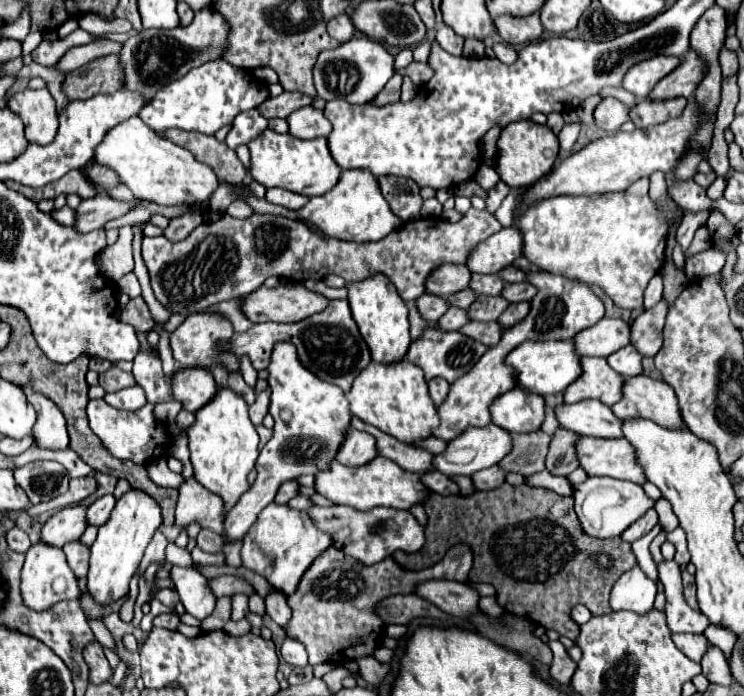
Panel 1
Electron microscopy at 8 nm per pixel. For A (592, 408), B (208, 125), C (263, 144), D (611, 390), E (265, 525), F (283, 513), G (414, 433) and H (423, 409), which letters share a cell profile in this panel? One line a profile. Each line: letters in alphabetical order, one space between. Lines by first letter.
A
B
C
D
E F
G H

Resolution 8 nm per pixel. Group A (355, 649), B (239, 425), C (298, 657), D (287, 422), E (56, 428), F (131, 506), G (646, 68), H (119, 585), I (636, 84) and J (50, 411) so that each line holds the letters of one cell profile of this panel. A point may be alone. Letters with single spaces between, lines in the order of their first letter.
A
B
C
D
E J
F H
G I

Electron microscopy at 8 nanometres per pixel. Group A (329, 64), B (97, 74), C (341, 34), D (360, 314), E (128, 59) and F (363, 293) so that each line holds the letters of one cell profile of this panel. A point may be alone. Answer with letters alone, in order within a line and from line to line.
A
B
C
D F
E

